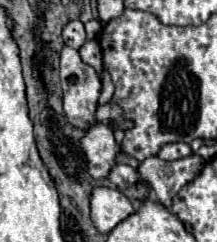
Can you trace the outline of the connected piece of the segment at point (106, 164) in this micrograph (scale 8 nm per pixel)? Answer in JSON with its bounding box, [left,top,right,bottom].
[80,124,120,180]

